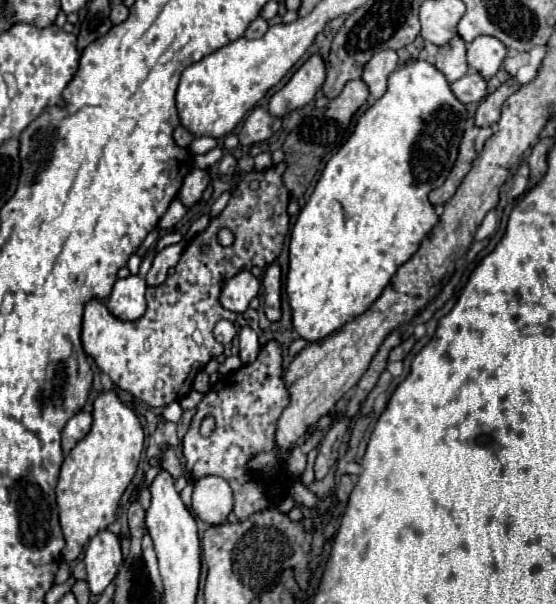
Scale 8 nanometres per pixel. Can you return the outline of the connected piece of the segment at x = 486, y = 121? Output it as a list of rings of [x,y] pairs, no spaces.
[[[509,81],[501,85],[499,90],[495,90],[493,94],[485,96],[477,108],[475,114],[475,126],[493,126],[499,116],[501,116],[501,106],[505,104],[505,100],[514,92],[513,82]]]

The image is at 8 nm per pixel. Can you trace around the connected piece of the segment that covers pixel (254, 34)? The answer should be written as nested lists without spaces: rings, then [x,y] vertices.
[[[259,16],[259,18],[255,18],[251,24],[249,24],[249,28],[245,30],[245,38],[259,38],[259,36],[263,36],[265,32],[267,32],[267,22]]]

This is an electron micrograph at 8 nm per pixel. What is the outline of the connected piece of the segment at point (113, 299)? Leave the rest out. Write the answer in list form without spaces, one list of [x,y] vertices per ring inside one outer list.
[[[129,274],[127,278],[119,278],[113,286],[113,292],[107,300],[107,308],[119,320],[137,320],[145,312],[145,280]]]

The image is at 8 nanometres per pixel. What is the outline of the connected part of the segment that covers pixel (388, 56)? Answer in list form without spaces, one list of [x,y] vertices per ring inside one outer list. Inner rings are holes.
[[[381,50],[365,64],[361,80],[369,86],[369,92],[375,100],[385,94],[387,78],[397,68],[397,64],[399,64],[399,58],[395,50]]]

